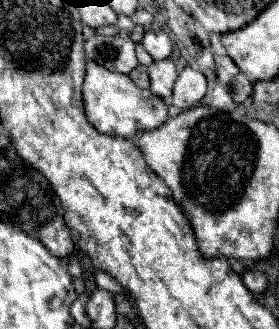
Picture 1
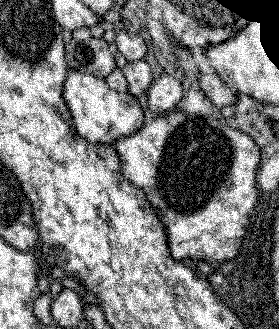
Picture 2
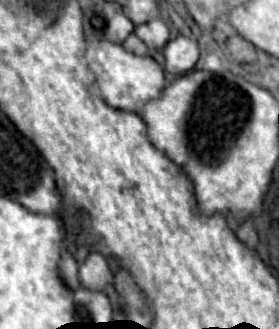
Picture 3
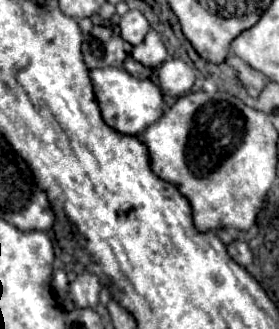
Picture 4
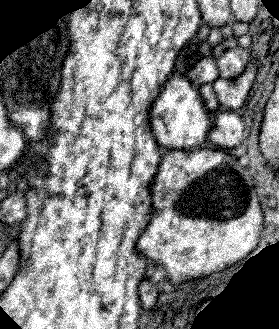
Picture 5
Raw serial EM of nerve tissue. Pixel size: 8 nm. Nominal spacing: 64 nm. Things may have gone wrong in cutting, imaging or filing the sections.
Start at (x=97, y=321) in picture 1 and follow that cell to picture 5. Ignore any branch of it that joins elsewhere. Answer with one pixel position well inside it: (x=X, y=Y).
(x=12, y=210)

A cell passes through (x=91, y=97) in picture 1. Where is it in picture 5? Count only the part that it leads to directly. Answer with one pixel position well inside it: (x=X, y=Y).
(x=179, y=119)

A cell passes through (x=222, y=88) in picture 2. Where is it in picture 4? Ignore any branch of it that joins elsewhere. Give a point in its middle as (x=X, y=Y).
(x=250, y=78)

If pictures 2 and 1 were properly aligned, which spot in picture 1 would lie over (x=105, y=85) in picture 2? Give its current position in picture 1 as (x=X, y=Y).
(x=128, y=83)

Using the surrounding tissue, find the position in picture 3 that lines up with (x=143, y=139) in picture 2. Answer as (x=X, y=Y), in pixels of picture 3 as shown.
(x=163, y=100)

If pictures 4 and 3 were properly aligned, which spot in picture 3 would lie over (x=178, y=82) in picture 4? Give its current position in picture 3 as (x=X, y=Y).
(x=181, y=61)

